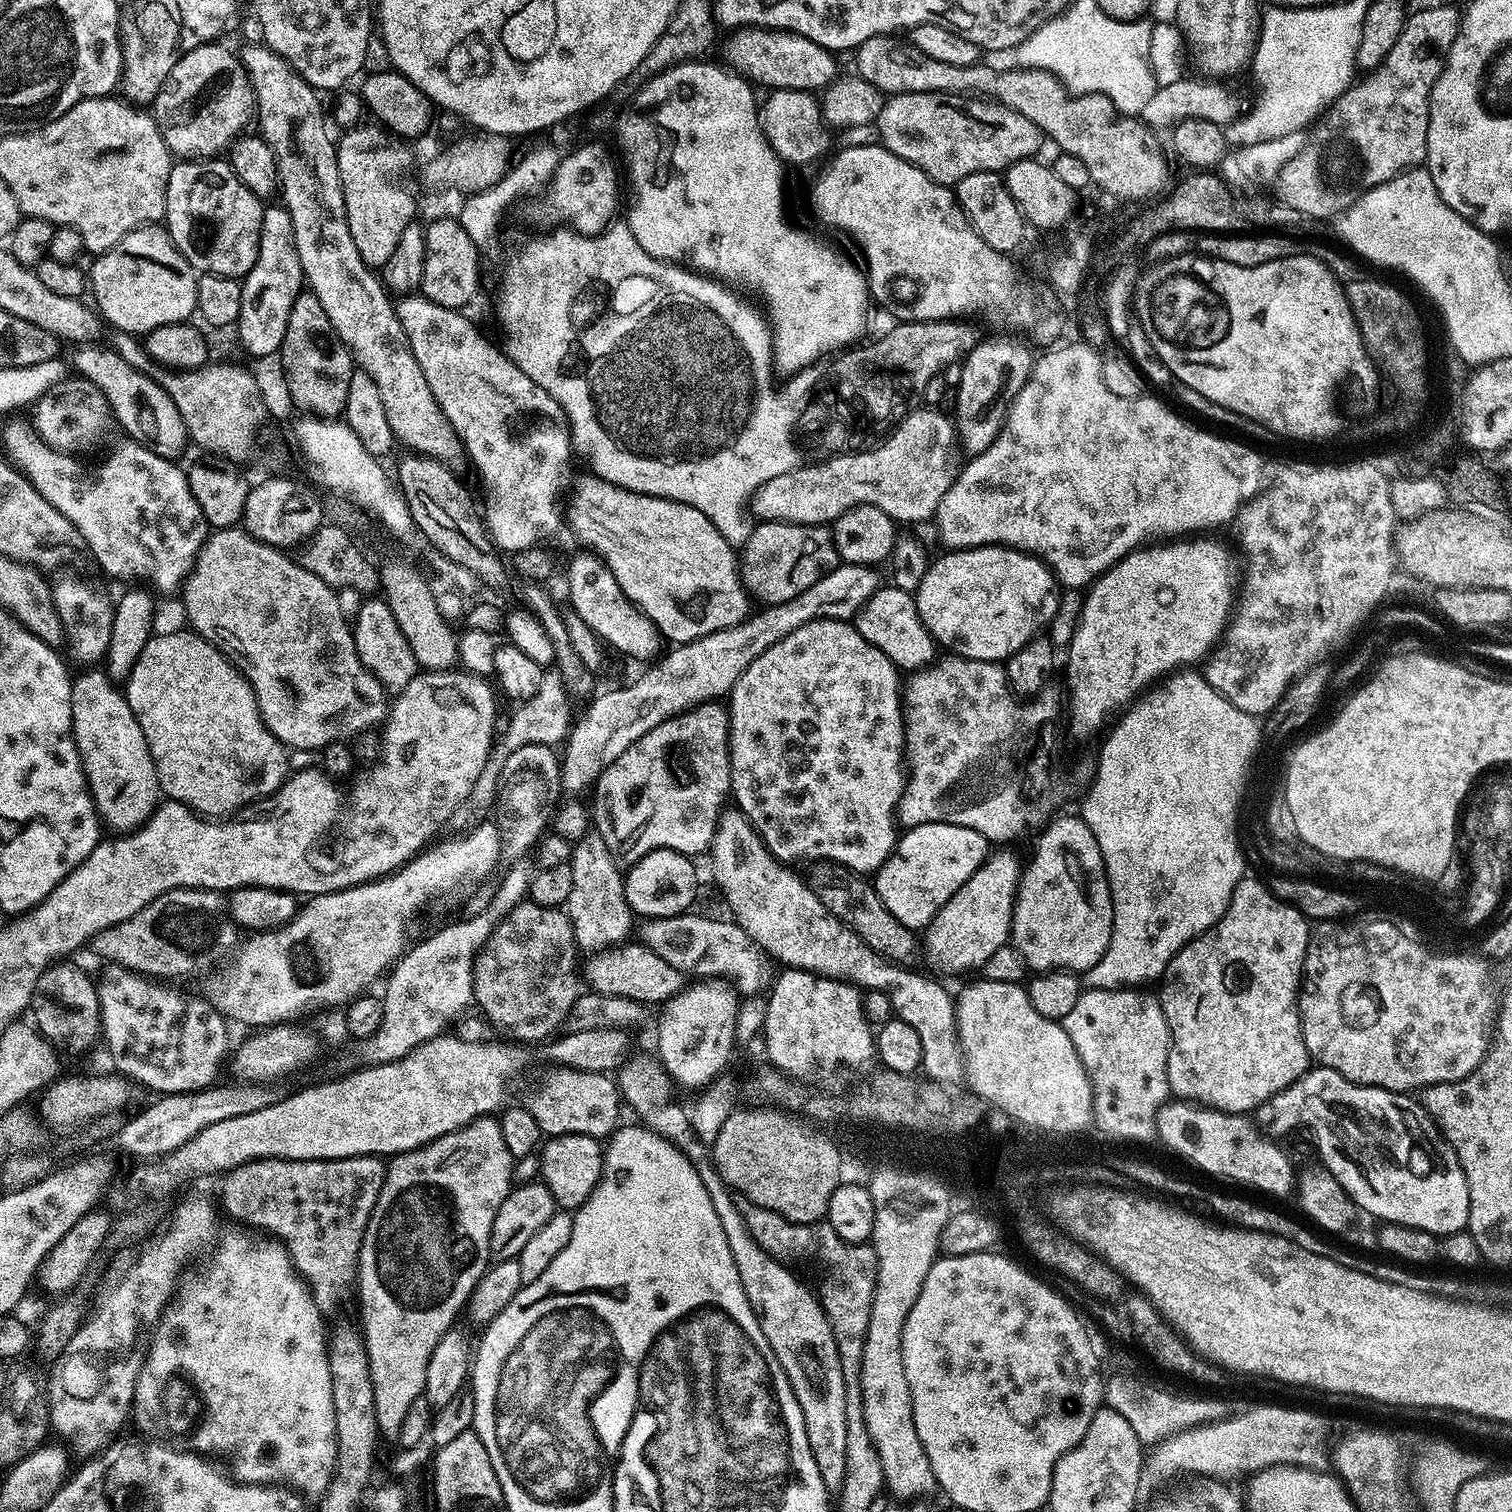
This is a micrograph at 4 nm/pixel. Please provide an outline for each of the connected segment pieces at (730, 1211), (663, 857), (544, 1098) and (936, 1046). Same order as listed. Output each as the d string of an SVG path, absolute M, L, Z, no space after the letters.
M686 1140L683 1146L688 1144L688 1153L684 1156L695 1166L698 1178L702 1178L702 1186L706 1186L706 1194L710 1194L710 1202L714 1202L714 1214L718 1214L718 1222L722 1222L722 1230L726 1233L726 1242L730 1242L730 1254L734 1254L734 1266L738 1266L738 1278L742 1278L742 1290L746 1290L746 1298L750 1302L750 1306L754 1310L754 1314L758 1318L758 1326L762 1326L762 1334L766 1334L766 1342L770 1342L770 1350L774 1350L774 1354L778 1358L778 1362L782 1366L782 1370L788 1375L788 1380L792 1384L794 1390L794 1398L798 1398L798 1406L802 1410L802 1418L806 1426L806 1442L810 1442L810 1454L814 1454L814 1466L818 1466L818 1474L822 1474L822 1482L828 1488L829 1493L839 1493L840 1488L844 1484L846 1478L846 1382L842 1374L842 1362L838 1354L838 1346L836 1339L832 1333L832 1327L828 1321L828 1316L821 1306L817 1293L812 1292L795 1276L793 1269L789 1265L780 1263L770 1254L766 1254L766 1250L762 1250L762 1246L758 1246L758 1242L754 1242L754 1238L750 1234L750 1230L746 1230L746 1222L742 1222L742 1214L738 1214L738 1206L736 1205L736 1196L730 1191L727 1184L718 1174L715 1164L712 1163L709 1145L706 1144L692 1144L690 1140Z
M659 848L646 854L637 864L631 865L623 873L626 902L633 913L640 918L658 916L678 916L689 911L696 900L696 887L700 880L696 877L693 857L684 856L673 848Z
M552 1066L552 1069L541 1078L536 1093L526 1100L526 1107L530 1114L534 1114L534 1122L538 1122L545 1137L586 1134L608 1138L621 1123L622 1097L617 1081L611 1075Z
M736 806L725 807L724 811L720 814L720 820L716 824L716 833L712 839L712 846L710 849L710 857L712 856L712 872L716 875L716 884L720 887L720 892L724 895L724 900L728 903L728 908L731 919L742 930L746 930L749 938L755 942L765 953L768 952L776 960L781 960L781 965L798 968L802 972L815 972L817 976L828 976L831 980L842 980L845 984L854 984L861 990L871 990L873 992L885 992L888 996L888 1003L891 1011L894 1013L895 1019L906 1022L910 1026L914 1026L914 1030L918 1030L918 1034L922 1038L922 1052L924 1054L924 1062L922 1065L922 1072L927 1079L936 1080L941 1082L951 1082L950 1080L961 1079L964 1076L964 1055L960 1049L960 1035L956 1032L956 1005L954 1003L953 993L948 993L942 985L936 980L931 980L928 976L923 976L920 972L911 972L910 969L904 968L908 966L901 966L899 963L893 962L880 956L870 946L866 946L866 942L862 937L855 932L853 928L848 928L837 918L834 914L830 914L830 910L826 910L826 906L822 906L822 902L816 897L816 893L812 891L811 887L806 883L803 875L799 876L798 873L792 872L793 870L784 861L776 859L776 855L768 849L764 844L764 839L756 832L756 827L752 825L752 821L744 815L743 812Z

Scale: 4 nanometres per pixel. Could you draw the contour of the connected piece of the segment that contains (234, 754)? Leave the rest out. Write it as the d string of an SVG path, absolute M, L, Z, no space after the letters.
M174 630L164 634L158 632L148 640L146 646L143 647L142 654L139 655L138 662L134 664L134 669L131 670L128 679L124 682L125 699L132 712L134 712L142 732L144 732L151 756L155 762L161 793L167 799L176 800L201 815L210 818L220 818L235 813L232 811L236 809L239 811L252 801L263 799L275 793L284 784L289 775L290 767L288 768L287 756L289 753L285 745L265 726L264 719L261 717L260 707L257 704L256 694L235 663L225 653L214 647L212 643L202 638L194 630L186 630Z

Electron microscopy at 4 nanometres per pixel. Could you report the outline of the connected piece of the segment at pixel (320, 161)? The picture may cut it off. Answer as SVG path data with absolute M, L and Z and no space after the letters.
M257 42L249 48L239 49L238 55L256 96L259 135L271 144L272 153L276 155L276 175L282 196L284 192L282 204L294 222L294 242L307 287L318 298L318 302L322 302L322 310L326 310L330 326L334 326L338 338L352 353L355 367L374 378L374 386L378 386L378 394L382 394L382 406L386 406L386 422L390 422L393 437L399 443L401 440L413 453L429 456L443 464L457 466L465 462L464 441L454 426L450 426L442 406L430 390L430 382L426 382L426 374L422 374L422 366L418 366L418 358L414 358L410 350L402 322L398 322L393 297L384 287L381 277L368 268L366 262L362 262L362 254L358 254L358 246L354 246L354 238L350 238L350 222L346 218L340 185L336 144L328 137L328 128L324 125L324 108L316 97L319 96L317 89L311 88L277 52L263 43Z

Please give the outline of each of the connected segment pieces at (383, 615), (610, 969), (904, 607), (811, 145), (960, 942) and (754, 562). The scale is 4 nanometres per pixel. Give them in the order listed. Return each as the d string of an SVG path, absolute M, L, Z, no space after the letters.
M365 599L354 615L351 629L362 666L370 670L374 678L378 678L384 691L399 694L402 690L406 690L406 686L410 686L410 682L417 674L418 665L414 658L414 650L410 650L410 642L406 642L406 634L402 634L390 606L384 599Z
M625 942L602 948L591 953L587 959L588 961L585 964L583 961L582 964L582 976L591 991L630 998L645 1006L663 1005L686 984L683 972L674 970L674 966L670 966L670 962L658 958L658 954L654 954L654 950L650 950L639 942Z
M893 586L877 587L875 594L856 613L854 623L858 634L862 634L866 642L878 646L878 650L882 650L897 669L919 670L937 659L938 645L926 630L916 609L915 595L911 592Z
M789 88L773 89L761 107L761 124L771 148L789 165L806 164L820 157L828 146L829 127L824 121L821 103L813 94Z
M996 850L985 860L984 866L976 871L938 910L938 914L928 924L922 936L922 952L940 972L956 976L959 972L972 972L983 969L986 958L994 954L1003 944L1009 943L1012 935L1012 908L1015 906L1017 884L1020 883L1022 864L1016 861L1012 850Z
M760 522L748 533L748 540L742 546L738 556L738 571L749 597L756 596L761 605L790 602L790 598L798 598L802 590L810 590L818 578L822 578L830 570L841 563L836 544L832 541L831 527L823 524L782 524L779 522Z

